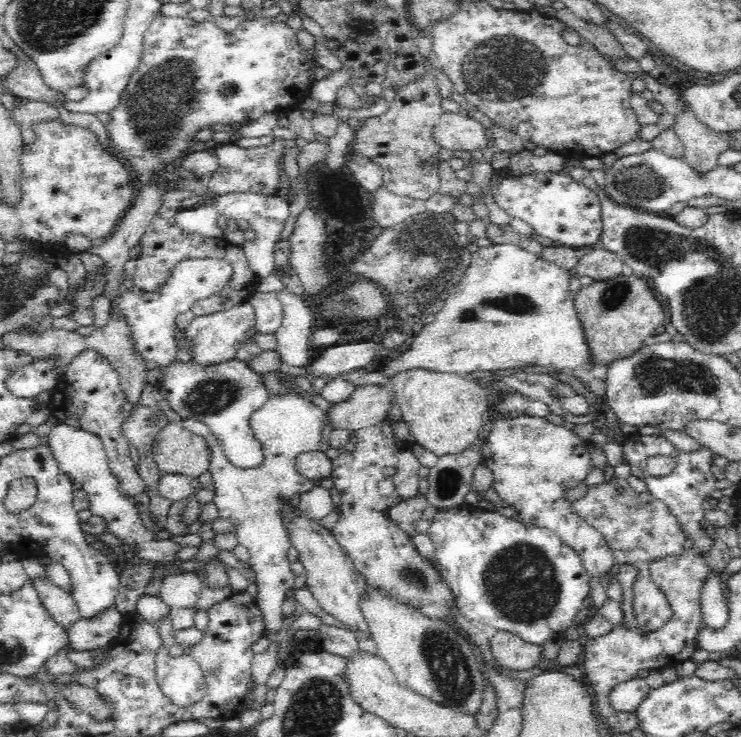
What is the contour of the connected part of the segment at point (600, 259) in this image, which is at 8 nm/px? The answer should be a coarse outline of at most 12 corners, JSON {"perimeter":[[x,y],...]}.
{"perimeter":[[593,247],[573,271],[581,277],[608,280],[632,270],[617,255]]}

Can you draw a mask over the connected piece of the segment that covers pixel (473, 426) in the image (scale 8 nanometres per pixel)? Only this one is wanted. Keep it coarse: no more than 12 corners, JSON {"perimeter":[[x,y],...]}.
{"perimeter":[[431,371],[389,380],[434,456],[470,448],[506,394]]}

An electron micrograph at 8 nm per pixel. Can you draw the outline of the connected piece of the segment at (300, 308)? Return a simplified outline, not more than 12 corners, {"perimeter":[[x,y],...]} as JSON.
{"perimeter":[[275,294],[283,307],[273,332],[282,362],[306,369],[314,320],[301,296]]}

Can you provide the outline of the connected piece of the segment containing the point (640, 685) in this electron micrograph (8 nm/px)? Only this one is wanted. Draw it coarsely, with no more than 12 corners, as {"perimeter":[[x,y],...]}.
{"perimeter":[[636,677],[614,687],[609,702],[634,714],[650,689]]}

